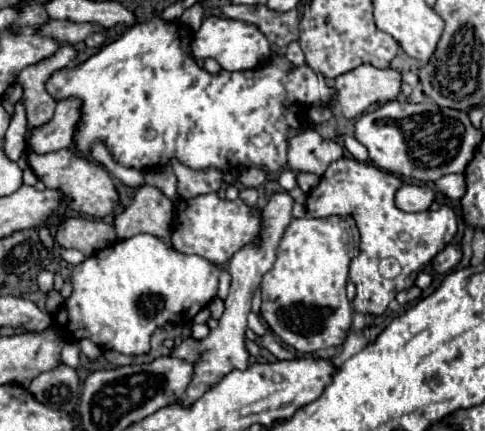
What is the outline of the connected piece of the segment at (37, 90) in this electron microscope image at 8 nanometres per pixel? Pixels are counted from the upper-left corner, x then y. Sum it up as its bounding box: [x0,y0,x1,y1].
[17,46,75,128]

